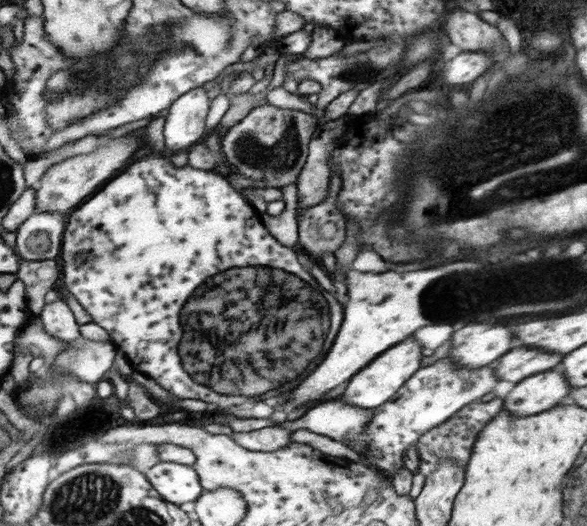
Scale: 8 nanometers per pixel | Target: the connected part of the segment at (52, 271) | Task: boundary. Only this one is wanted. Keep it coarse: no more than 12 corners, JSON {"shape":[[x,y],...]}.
{"shape":[[22,258],[16,276],[30,309],[41,316],[47,293],[61,276],[57,260]]}

